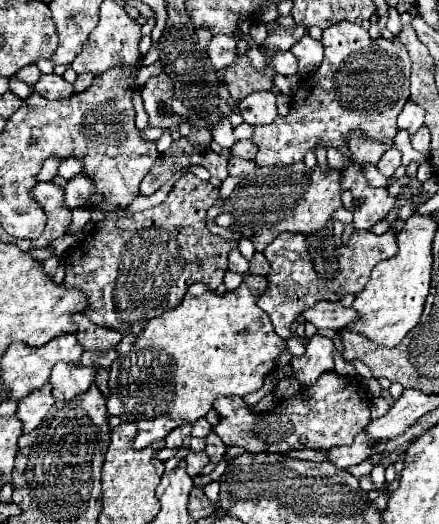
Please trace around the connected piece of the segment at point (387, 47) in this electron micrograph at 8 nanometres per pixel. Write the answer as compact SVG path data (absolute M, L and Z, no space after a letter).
M342 20L340 24L332 24L332 26L324 28L320 42L322 42L322 46L324 46L324 60L322 60L320 68L318 68L312 76L308 76L308 78L300 84L300 88L294 92L292 104L290 104L290 112L288 112L286 116L278 116L278 118L274 120L274 124L256 124L256 126L254 126L254 136L252 136L250 140L258 146L258 152L256 152L256 156L254 156L250 162L254 162L256 168L264 168L264 166L290 166L290 164L302 162L302 160L304 160L304 154L306 154L308 150L316 150L316 146L320 146L320 144L324 144L326 148L336 148L336 150L340 150L344 156L350 158L352 154L350 154L350 148L348 148L348 134L350 134L352 130L356 130L356 128L364 130L364 138L368 138L368 140L372 140L372 142L388 142L388 140L394 140L394 136L396 136L396 132L398 132L398 128L396 128L396 116L402 112L402 108L404 108L404 104L406 104L406 100L408 100L410 56L408 56L408 50L404 48L404 44L400 44L398 40L386 40L386 38L372 40L372 38L368 36L368 30L364 30L362 26L356 26L356 24L348 22L348 20Z

